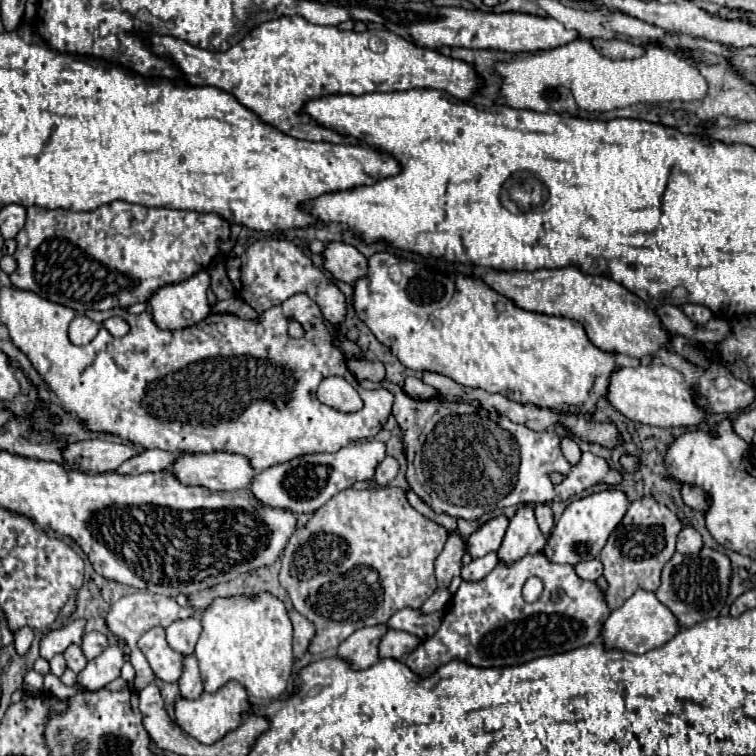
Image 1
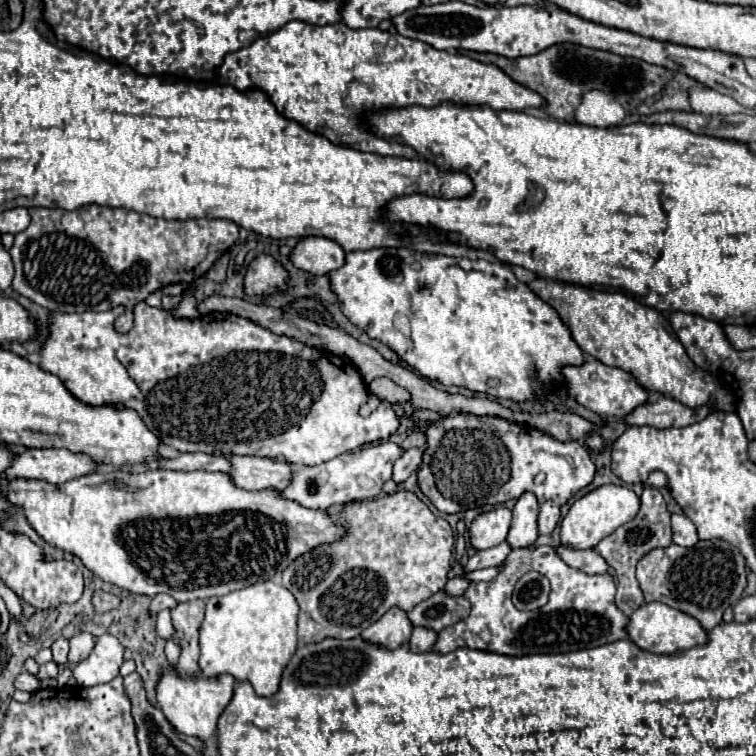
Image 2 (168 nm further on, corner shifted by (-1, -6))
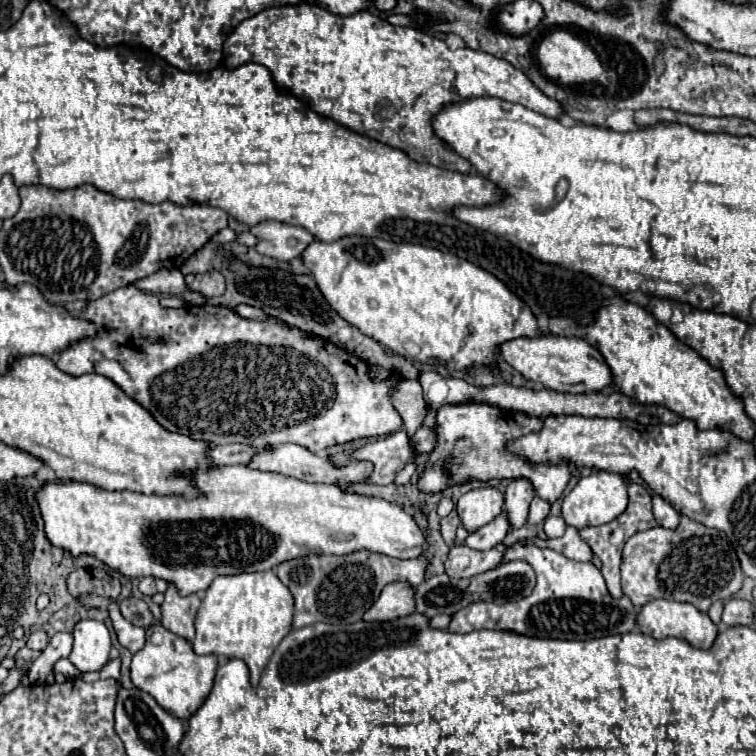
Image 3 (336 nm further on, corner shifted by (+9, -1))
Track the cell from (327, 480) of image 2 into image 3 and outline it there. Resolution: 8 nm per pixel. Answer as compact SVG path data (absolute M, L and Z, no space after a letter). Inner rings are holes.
M398 431L392 435L380 437L378 441L372 441L352 453L334 453L334 457L336 461L368 459L374 463L374 473L370 475L370 483L390 485L394 483L396 473L404 469L406 463L412 461L412 451L410 451L406 431Z

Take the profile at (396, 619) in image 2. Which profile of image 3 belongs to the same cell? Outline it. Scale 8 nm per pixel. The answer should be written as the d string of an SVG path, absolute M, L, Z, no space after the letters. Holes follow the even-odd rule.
M404 581L386 585L378 601L372 605L372 609L364 613L364 621L392 621L414 613L416 611L414 593L416 589L412 585L404 585Z

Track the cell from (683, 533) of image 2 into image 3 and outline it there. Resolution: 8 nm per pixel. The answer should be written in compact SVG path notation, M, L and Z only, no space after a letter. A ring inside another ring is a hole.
M660 495L652 497L652 513L654 513L654 519L658 521L658 525L662 525L666 529L678 527L678 513Z

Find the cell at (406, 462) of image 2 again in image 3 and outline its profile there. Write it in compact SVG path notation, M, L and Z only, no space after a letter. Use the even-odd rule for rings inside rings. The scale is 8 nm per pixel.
M420 427L412 439L418 453L430 453L436 445L436 431L434 427Z

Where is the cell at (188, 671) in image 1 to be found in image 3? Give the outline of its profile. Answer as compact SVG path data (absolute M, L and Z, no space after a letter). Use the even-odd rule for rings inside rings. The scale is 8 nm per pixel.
M168 585L164 595L166 599L162 603L162 625L168 631L192 641L194 639L194 617L196 617L196 611L202 599L196 593L182 597L176 585Z

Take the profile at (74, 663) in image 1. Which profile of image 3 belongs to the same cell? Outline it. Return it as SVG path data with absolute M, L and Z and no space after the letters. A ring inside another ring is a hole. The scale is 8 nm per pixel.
M38 629L38 631L32 631L32 633L30 633L30 637L28 637L28 641L26 641L26 647L34 649L34 651L42 651L42 649L46 647L46 643L48 643L48 635Z

